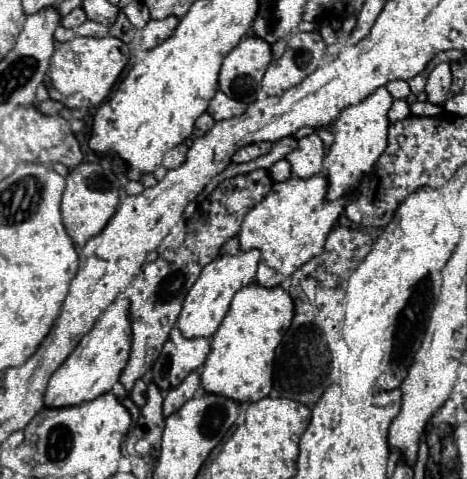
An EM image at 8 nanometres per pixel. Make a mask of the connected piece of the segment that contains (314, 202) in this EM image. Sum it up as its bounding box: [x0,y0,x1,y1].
[239,173,349,287]

